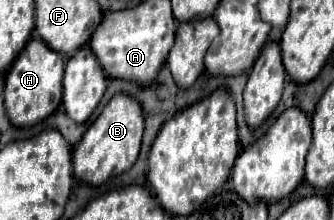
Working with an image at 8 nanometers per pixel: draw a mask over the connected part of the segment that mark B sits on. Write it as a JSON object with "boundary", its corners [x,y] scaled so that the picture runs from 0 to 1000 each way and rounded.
{"boundary":[[[380,423],[338,432],[326,468],[308,486],[308,505],[296,514],[296,532],[272,559],[249,632],[219,668],[225,795],[266,841],[302,841],[326,805],[380,777],[416,705],[428,595],[434,595],[434,523],[422,468]]]}

